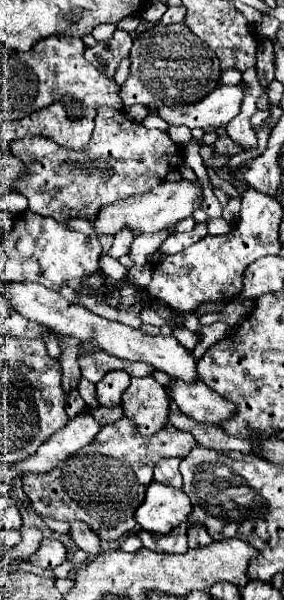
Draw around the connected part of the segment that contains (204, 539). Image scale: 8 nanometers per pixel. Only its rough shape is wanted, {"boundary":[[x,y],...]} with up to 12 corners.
{"boundary":[[189,526],[189,548],[211,542],[203,526]]}

